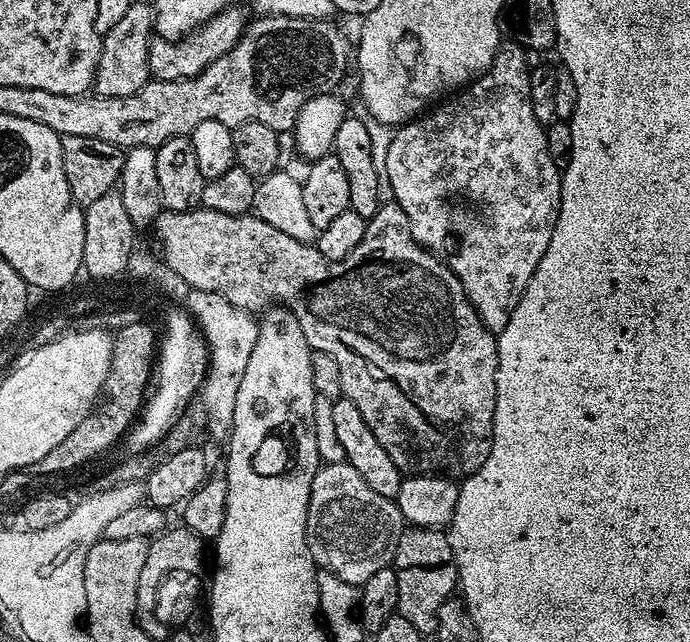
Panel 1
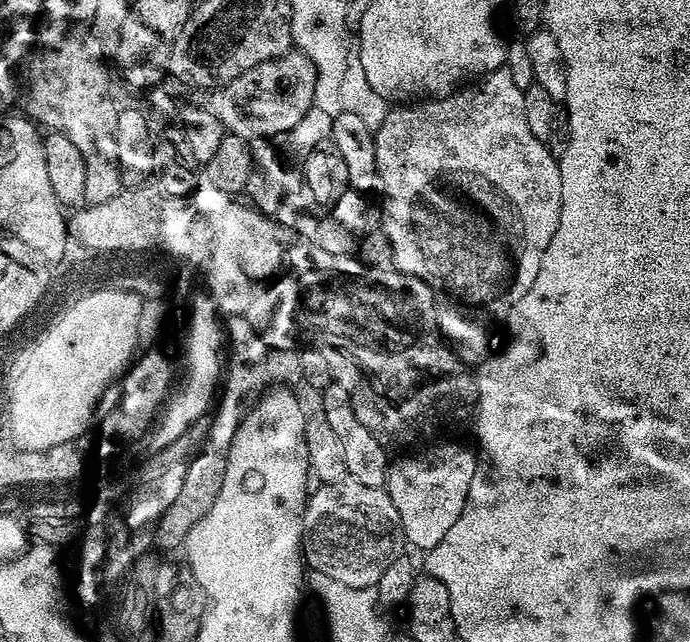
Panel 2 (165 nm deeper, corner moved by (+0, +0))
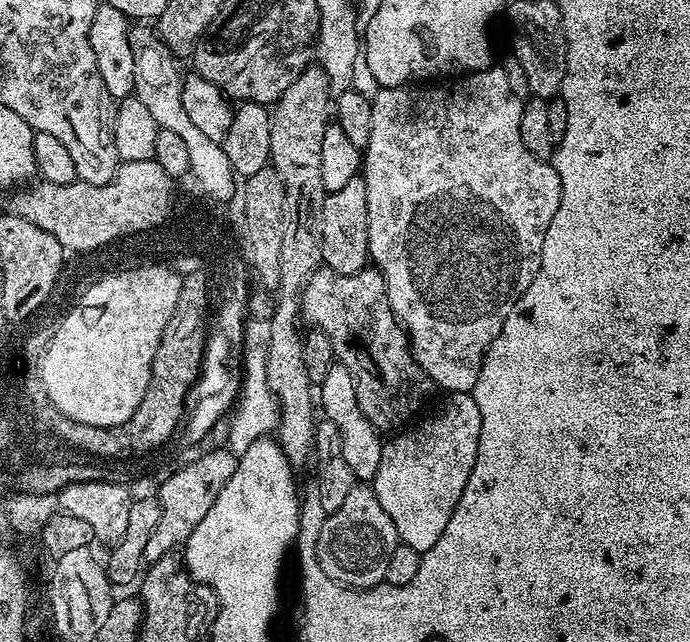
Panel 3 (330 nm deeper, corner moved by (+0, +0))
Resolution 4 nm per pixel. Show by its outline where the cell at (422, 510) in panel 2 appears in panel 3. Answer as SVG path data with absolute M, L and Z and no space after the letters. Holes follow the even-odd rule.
M450 392L443 398L444 405L433 416L417 419L411 426L397 431L393 440L384 440L382 463L378 465L378 474L370 481L372 493L382 502L382 510L390 514L390 522L394 522L399 543L421 554L442 538L442 530L446 530L446 522L450 522L450 514L454 514L454 506L458 506L466 482L470 482L474 458L478 458L478 438L482 434L482 414L471 392Z

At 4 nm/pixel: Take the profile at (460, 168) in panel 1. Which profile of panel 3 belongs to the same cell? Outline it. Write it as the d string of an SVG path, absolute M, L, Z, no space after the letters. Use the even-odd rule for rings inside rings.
M503 67L483 68L481 72L470 72L451 82L440 82L435 86L377 87L375 91L376 96L371 97L370 142L362 152L362 175L366 182L368 211L368 254L371 263L382 274L390 306L407 332L414 358L428 375L429 381L435 387L437 384L444 388L445 393L471 392L478 382L486 350L494 342L494 338L498 338L506 318L510 318L510 310L514 310L514 302L522 298L526 286L534 282L534 274L538 274L540 269L542 242L554 218L554 210L558 210L560 205L560 179L556 165L542 158L534 158L534 154L530 154L530 150L522 146L520 123L524 104L510 90L509 79Z

